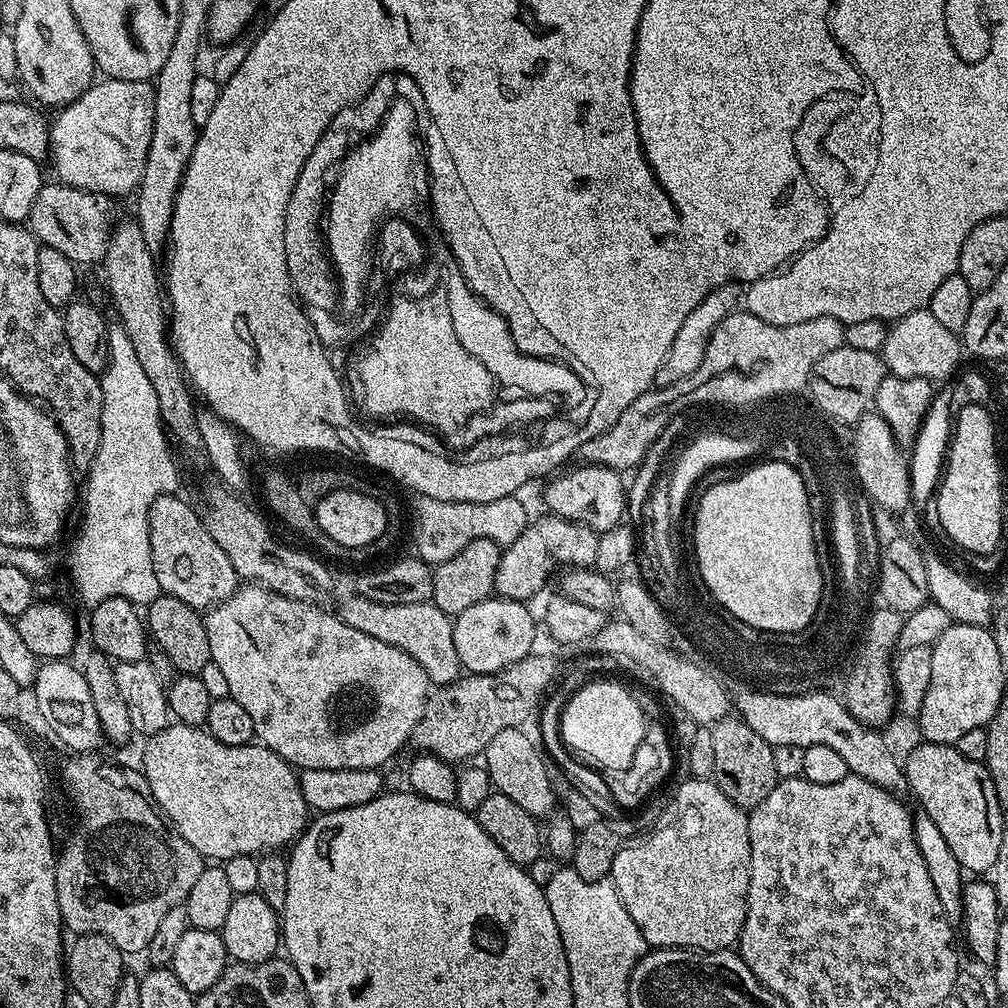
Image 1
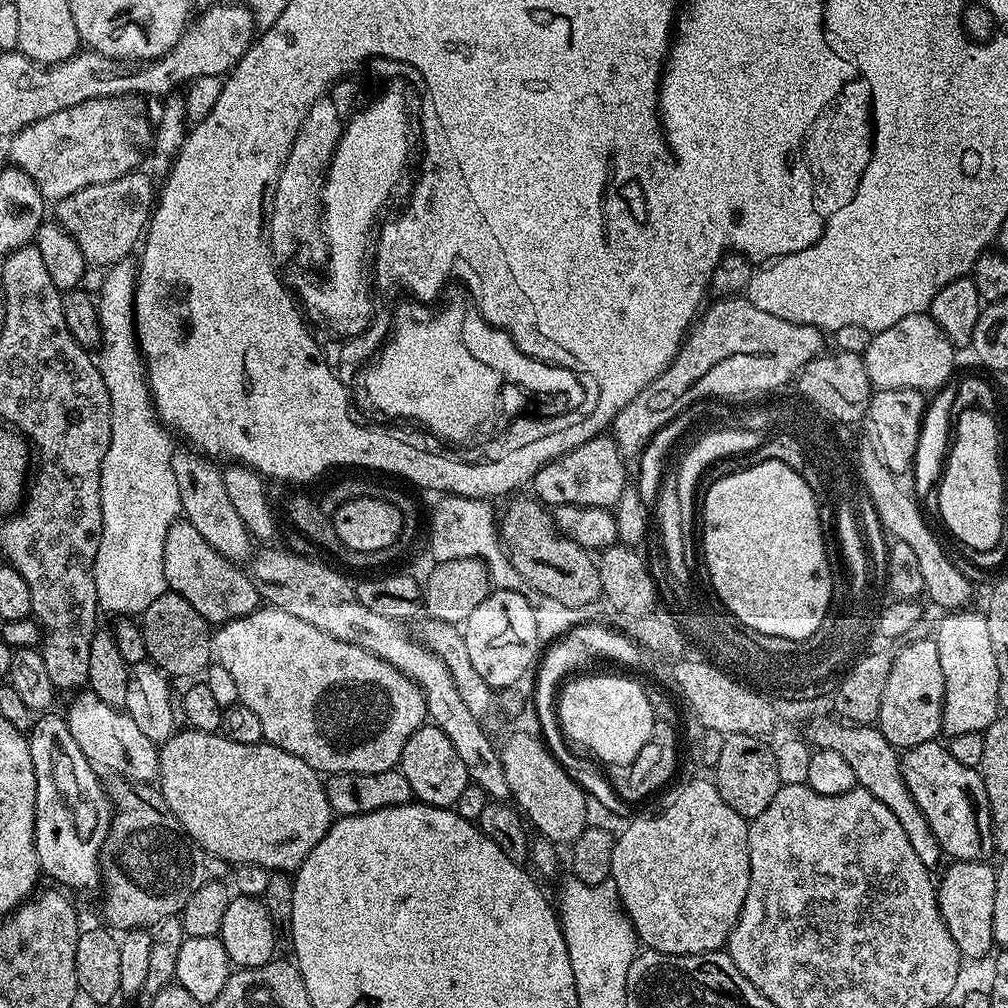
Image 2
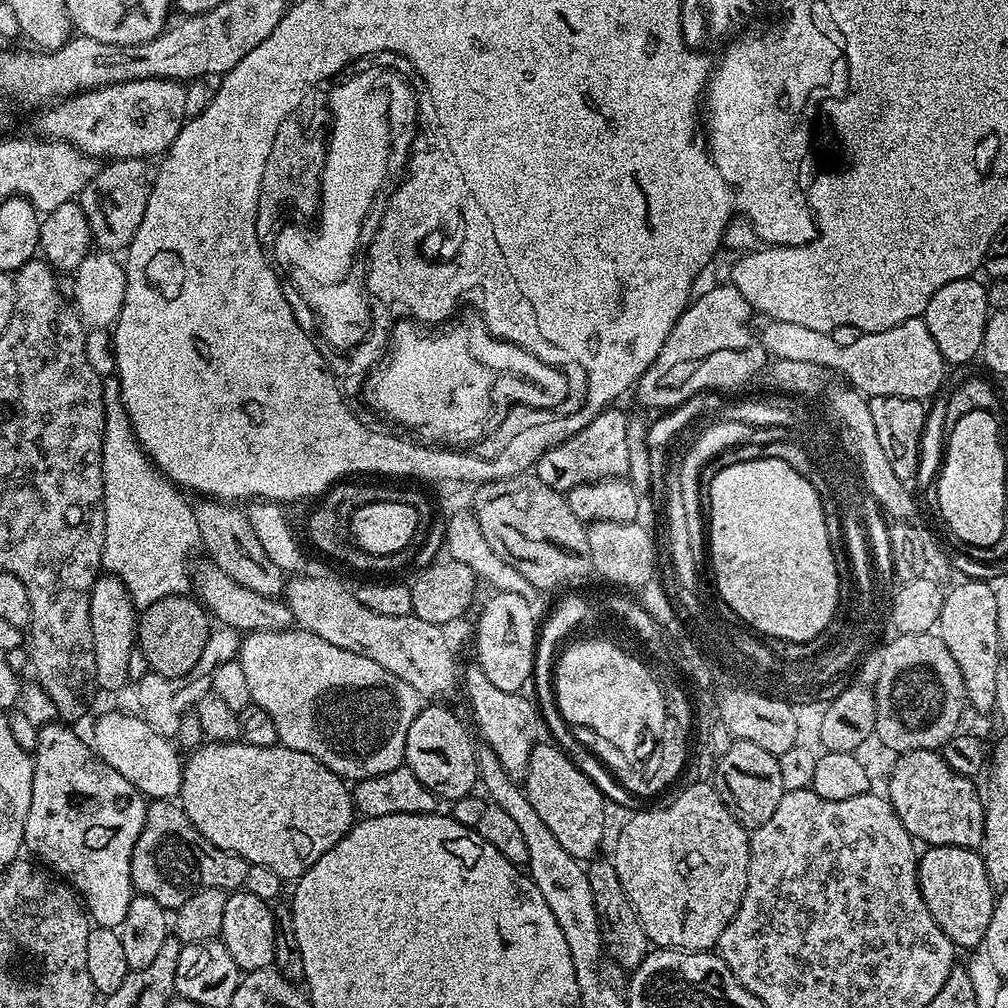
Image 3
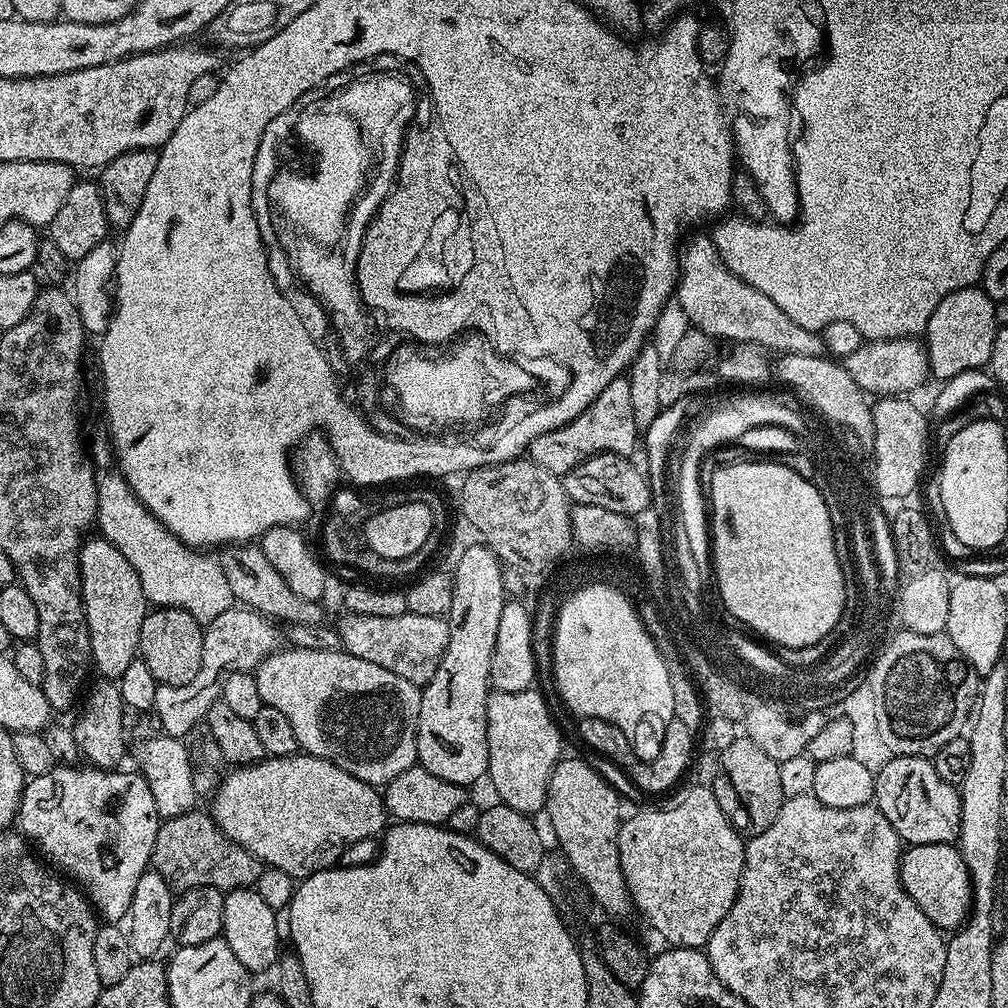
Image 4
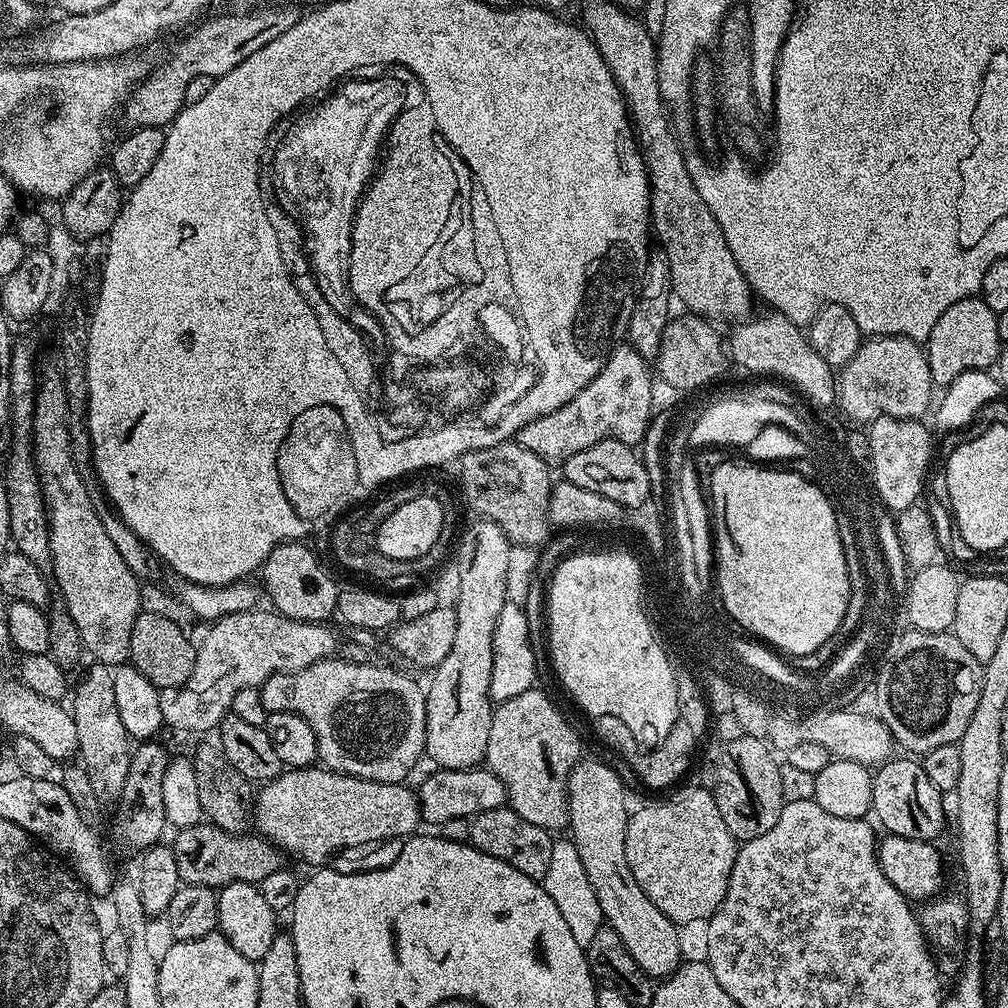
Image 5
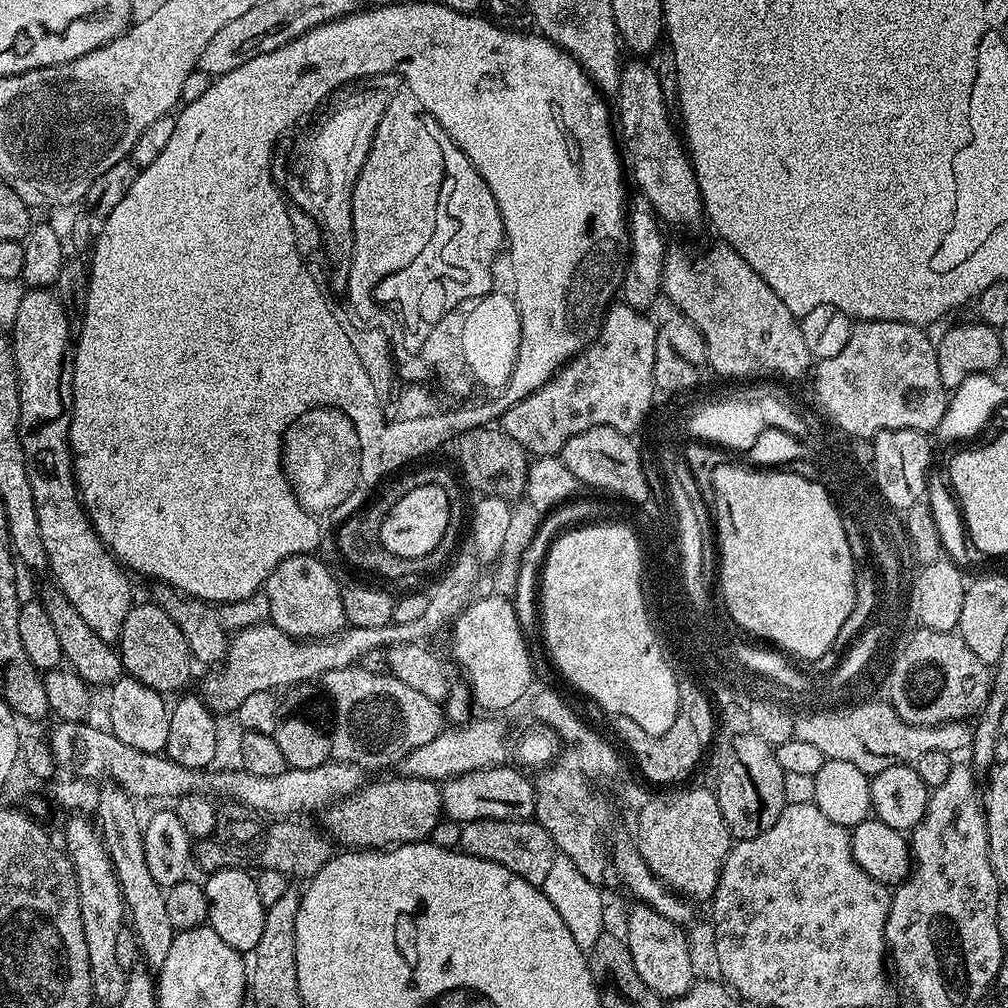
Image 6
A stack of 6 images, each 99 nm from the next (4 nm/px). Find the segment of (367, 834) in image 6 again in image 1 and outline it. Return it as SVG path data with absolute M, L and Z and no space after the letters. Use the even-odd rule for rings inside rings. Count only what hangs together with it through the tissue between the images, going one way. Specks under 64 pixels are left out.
M172 722L169 723L167 728L158 730L158 734L147 737L143 743L144 765L142 765L142 771L146 782L150 786L150 794L154 794L157 806L164 813L168 823L172 825L175 832L187 844L194 846L194 850L198 850L200 856L207 858L209 861L223 862L235 856L256 856L265 852L287 849L304 833L305 828L310 823L310 809L300 789L297 769L285 762L278 754L274 754L274 750L265 748L259 742L243 744L242 746L226 746L226 742L218 742L218 738L211 736L203 727L192 728L189 724Z

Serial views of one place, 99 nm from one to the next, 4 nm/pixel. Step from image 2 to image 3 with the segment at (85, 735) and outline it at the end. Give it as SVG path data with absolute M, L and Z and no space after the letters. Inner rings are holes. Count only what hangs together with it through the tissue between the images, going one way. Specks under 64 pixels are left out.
M108 712L98 717L92 728L90 744L100 759L118 770L118 774L122 774L122 778L126 778L126 782L133 784L149 801L179 797L183 774L181 753L169 737L158 734L158 730L151 728L139 715Z

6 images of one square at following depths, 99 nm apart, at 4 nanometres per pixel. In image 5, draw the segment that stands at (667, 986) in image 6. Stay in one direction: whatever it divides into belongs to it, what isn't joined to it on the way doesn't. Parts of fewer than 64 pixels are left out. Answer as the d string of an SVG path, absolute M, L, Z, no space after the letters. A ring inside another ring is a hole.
M580 759L568 779L567 827L572 828L570 839L576 844L582 866L598 898L603 923L622 938L626 950L634 954L634 962L638 962L649 978L663 978L682 963L681 929L646 898L642 886L638 886L634 874L630 874L630 862L626 862L624 849L630 815L627 795L622 778L607 759Z

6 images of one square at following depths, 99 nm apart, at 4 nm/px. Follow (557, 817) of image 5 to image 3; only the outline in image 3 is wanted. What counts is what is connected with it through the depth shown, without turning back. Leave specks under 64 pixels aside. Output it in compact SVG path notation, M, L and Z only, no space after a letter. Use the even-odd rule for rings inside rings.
M475 662L469 664L469 668L465 672L463 669L462 672L462 688L468 691L468 704L472 707L473 721L471 720L471 723L479 739L490 750L494 750L494 754L498 756L498 762L502 764L505 771L513 778L523 777L528 770L530 754L538 743L538 737L536 737L537 705L531 699L528 701L520 692L498 690L498 686L494 686L494 682L486 678L479 664Z

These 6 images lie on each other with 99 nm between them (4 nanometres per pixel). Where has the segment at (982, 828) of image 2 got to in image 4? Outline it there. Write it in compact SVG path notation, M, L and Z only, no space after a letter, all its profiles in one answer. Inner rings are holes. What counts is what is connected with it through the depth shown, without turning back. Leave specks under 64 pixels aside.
M893 755L879 769L875 769L876 794L874 803L882 814L886 814L886 822L894 826L905 845L914 844L956 844L960 839L960 793L957 785L942 782L938 778L938 770L934 770L931 759L923 756Z

